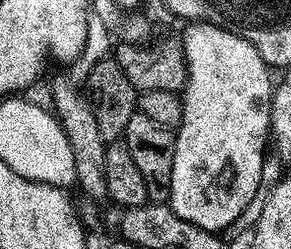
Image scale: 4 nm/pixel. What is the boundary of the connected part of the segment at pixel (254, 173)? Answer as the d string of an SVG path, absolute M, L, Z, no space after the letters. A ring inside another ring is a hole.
M199 22L187 25L182 43L184 53L187 58L188 81L182 92L181 104L183 106L183 118L175 133L175 152L174 169L171 174L171 198L169 206L178 217L212 233L221 233L227 231L228 227L240 216L242 210L246 208L248 202L256 193L260 176L263 168L263 162L266 157L266 140L270 138L271 120L272 120L272 98L274 95L274 83L270 80L271 71L264 59L258 54L257 50L250 42L246 42L241 36L227 31L225 28L219 28L216 24L201 24Z

